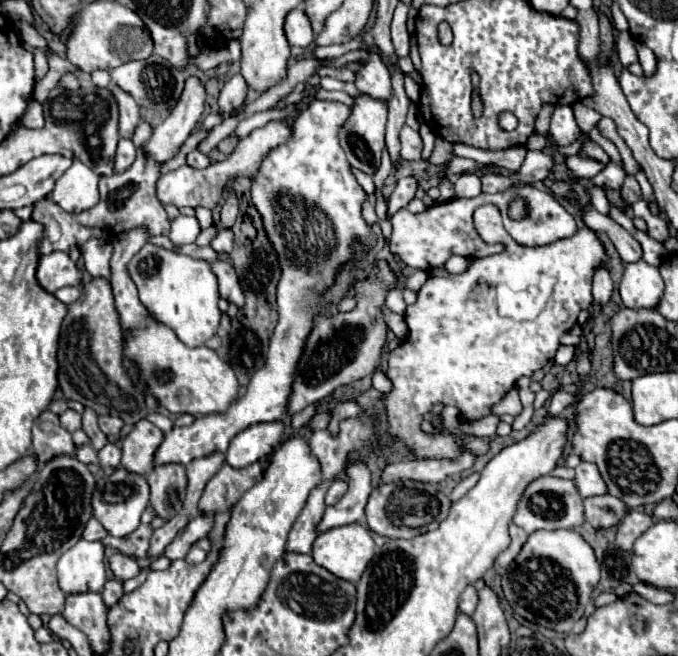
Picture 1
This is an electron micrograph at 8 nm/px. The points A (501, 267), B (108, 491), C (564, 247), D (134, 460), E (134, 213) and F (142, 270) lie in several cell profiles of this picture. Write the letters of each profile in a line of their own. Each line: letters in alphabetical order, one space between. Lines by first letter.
A C
B
D
E
F

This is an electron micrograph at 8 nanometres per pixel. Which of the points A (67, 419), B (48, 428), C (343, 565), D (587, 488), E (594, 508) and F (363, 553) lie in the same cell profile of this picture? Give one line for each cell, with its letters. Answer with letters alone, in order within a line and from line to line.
A
B
C F
D
E

